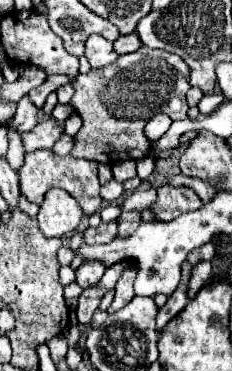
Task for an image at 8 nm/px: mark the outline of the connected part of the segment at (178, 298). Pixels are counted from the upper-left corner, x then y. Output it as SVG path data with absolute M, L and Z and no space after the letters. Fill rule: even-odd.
M186 260L184 262L184 268L182 268L182 280L176 288L176 292L172 292L172 296L168 298L168 302L160 308L158 312L158 318L156 318L156 330L160 332L186 304L188 304L188 282L190 282L190 272L192 272L192 266L190 262Z

